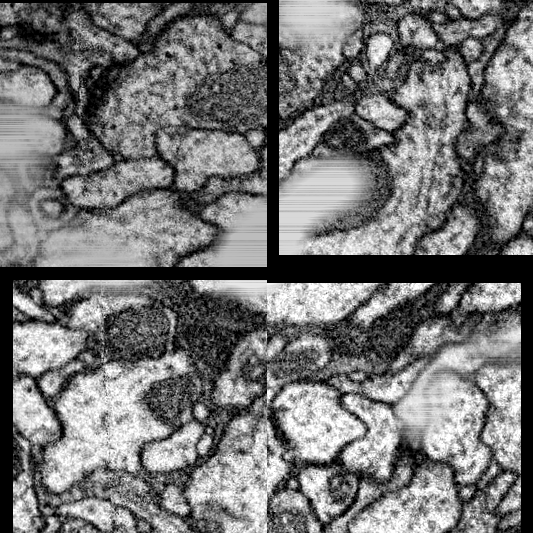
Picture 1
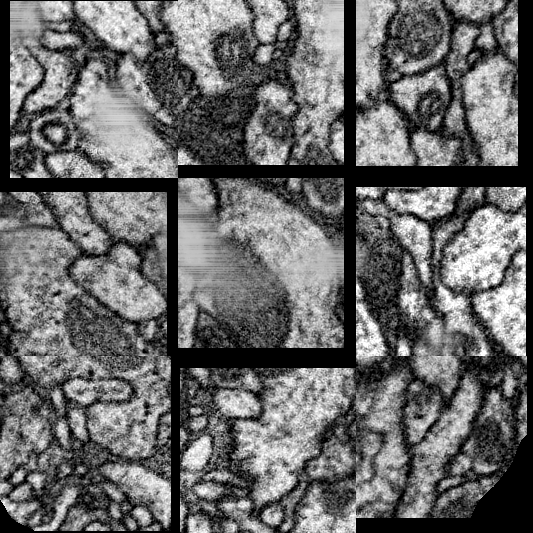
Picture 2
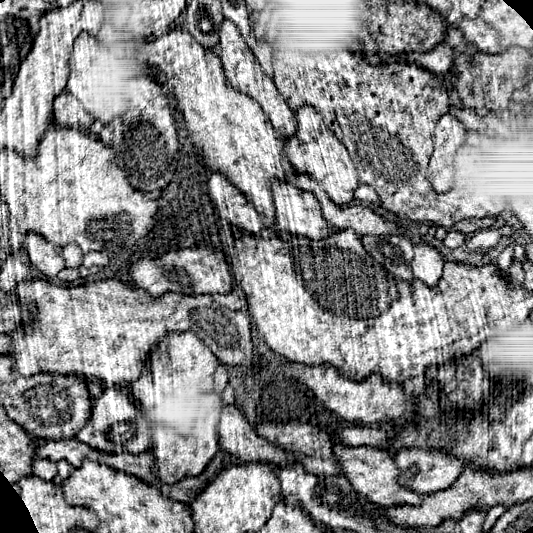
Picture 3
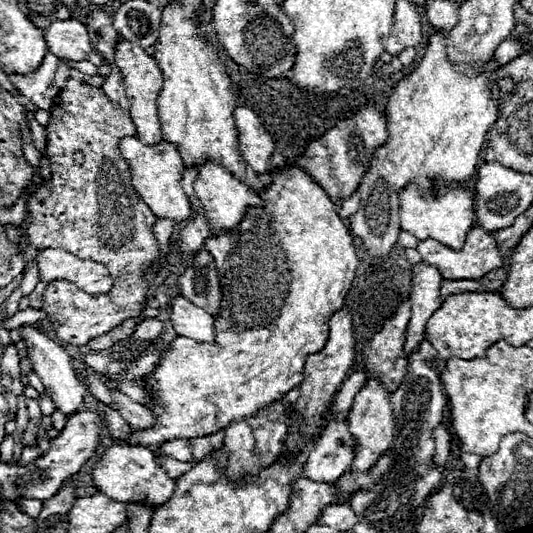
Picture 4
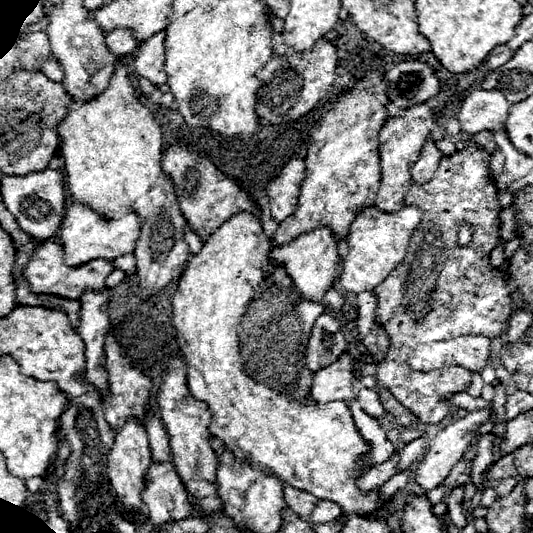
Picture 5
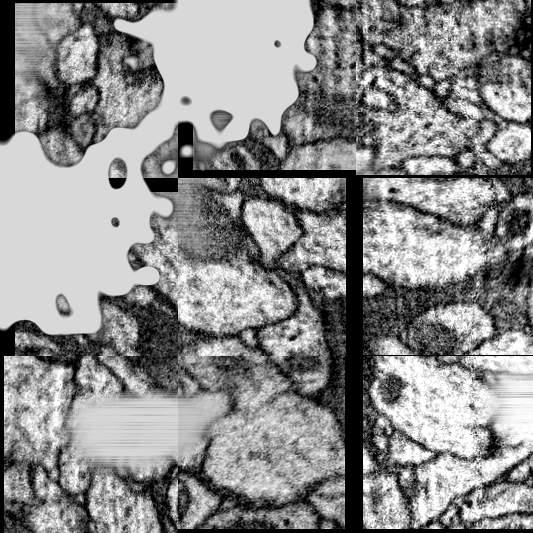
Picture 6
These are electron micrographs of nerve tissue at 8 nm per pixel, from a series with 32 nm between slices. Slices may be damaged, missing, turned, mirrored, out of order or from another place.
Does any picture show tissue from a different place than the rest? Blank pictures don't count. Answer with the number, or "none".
none

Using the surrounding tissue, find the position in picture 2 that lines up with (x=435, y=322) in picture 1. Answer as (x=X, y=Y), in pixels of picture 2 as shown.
(x=408, y=311)

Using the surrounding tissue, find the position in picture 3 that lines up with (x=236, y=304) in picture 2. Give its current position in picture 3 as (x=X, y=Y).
(x=346, y=268)

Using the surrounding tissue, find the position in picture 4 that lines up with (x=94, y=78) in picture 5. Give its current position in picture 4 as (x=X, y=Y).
(x=461, y=57)

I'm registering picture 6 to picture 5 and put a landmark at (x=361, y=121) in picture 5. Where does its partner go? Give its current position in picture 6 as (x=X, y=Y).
(x=457, y=250)

